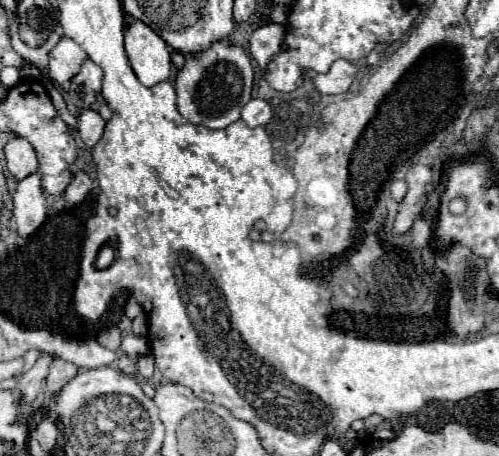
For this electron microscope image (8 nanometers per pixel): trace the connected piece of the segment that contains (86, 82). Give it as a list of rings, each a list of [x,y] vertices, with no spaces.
[[[87,58],[81,72],[71,80],[71,88],[69,88],[79,108],[89,108],[95,102],[97,94],[101,92],[101,80],[103,80],[101,68]]]

